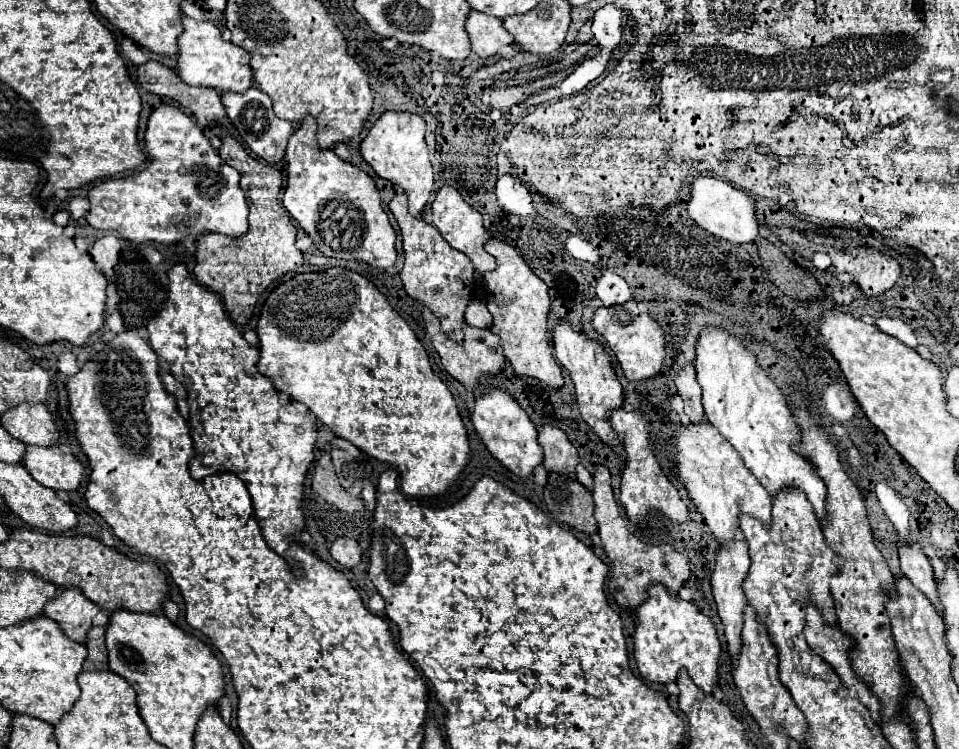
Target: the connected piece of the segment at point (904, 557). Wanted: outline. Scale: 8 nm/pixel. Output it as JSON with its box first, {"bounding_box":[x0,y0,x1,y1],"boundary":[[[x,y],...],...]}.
{"bounding_box":[898,543,938,609],"boundary":[[[898,543],[898,557],[900,557],[900,569],[902,573],[912,581],[916,589],[920,589],[930,603],[938,609],[938,593],[936,593],[936,581],[934,581],[934,569],[930,565],[930,559],[922,553],[920,543]]]}

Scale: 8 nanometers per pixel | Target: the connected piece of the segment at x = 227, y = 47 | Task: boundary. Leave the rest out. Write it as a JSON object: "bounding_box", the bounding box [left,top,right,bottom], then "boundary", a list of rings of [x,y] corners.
{"bounding_box":[178,17,252,93],"boundary":[[[182,17],[184,33],[178,37],[178,65],[180,71],[178,75],[182,77],[184,83],[192,87],[208,87],[216,89],[220,93],[242,93],[252,87],[252,69],[250,69],[250,55],[242,47],[234,47],[234,43],[224,41],[220,29],[206,21],[206,23],[196,23],[190,17]]]}

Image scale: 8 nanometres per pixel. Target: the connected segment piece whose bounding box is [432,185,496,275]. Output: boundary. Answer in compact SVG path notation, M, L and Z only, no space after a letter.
M446 185L446 187L442 187L442 189L436 193L436 199L432 201L432 215L434 215L434 227L442 233L442 237L444 237L456 251L466 253L466 257L472 261L474 269L476 269L480 275L486 275L486 271L494 271L496 261L494 261L492 255L488 255L488 253L484 251L484 243L488 241L488 231L486 231L484 225L482 225L482 215L480 215L476 209L472 209L454 187Z

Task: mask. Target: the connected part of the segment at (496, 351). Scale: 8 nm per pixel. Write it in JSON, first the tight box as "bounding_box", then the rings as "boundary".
{"bounding_box":[422,307,504,391],"boundary":[[[426,307],[422,309],[422,317],[424,317],[424,323],[426,323],[426,333],[430,335],[432,339],[432,345],[436,349],[436,353],[440,355],[442,359],[442,365],[444,369],[456,379],[460,381],[468,391],[474,389],[480,379],[484,375],[500,375],[502,369],[504,369],[504,353],[502,353],[502,347],[498,343],[498,337],[494,333],[490,333],[490,329],[474,329],[470,325],[464,325],[464,343],[458,345],[454,341],[450,341],[444,331],[440,329],[440,321],[438,317],[434,317],[434,313],[430,313]]]}

